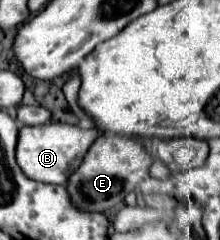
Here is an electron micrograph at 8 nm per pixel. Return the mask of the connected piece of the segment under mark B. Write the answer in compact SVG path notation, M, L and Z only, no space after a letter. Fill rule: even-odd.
M45 123L35 127L21 127L19 129L19 143L17 143L17 163L29 179L41 183L55 183L65 185L69 175L77 171L81 159L85 159L89 147L99 137L97 129L83 129L79 125L67 123Z

